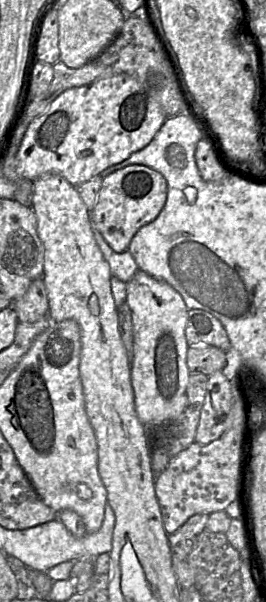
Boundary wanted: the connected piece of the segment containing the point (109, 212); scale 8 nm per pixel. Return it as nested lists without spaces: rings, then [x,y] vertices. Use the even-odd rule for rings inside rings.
[[[129,165],[117,170],[102,180],[96,205],[91,213],[91,220],[107,244],[116,253],[127,251],[133,236],[144,225],[157,218],[167,198],[167,182],[159,172],[144,165]]]

